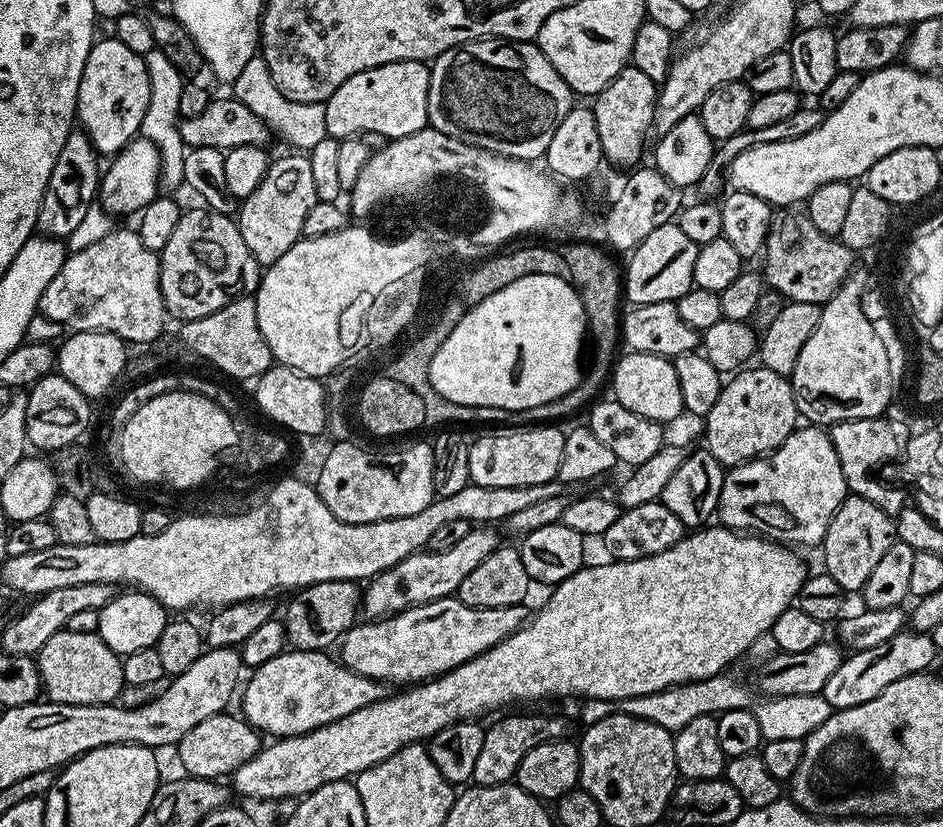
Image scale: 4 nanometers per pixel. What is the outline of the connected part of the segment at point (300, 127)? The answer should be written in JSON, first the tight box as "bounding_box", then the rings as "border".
{"bounding_box":[230,54,328,150],"border":[[[258,54],[250,58],[237,80],[230,84],[230,90],[231,95],[243,102],[258,118],[262,118],[275,135],[277,132],[286,143],[293,144],[296,147],[293,149],[310,150],[328,136],[324,104],[290,102],[290,98],[286,98],[282,90],[274,86],[274,78],[270,78],[270,70]]]}

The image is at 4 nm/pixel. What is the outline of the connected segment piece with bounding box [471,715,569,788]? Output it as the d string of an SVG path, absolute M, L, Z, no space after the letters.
M503 716L496 718L501 718L501 720L494 721L492 725L489 723L484 730L482 751L478 753L478 759L474 765L474 774L471 778L471 783L481 788L509 783L515 777L522 758L526 758L526 754L530 754L530 750L534 750L534 746L542 746L551 740L562 740L569 735L568 724L560 716Z

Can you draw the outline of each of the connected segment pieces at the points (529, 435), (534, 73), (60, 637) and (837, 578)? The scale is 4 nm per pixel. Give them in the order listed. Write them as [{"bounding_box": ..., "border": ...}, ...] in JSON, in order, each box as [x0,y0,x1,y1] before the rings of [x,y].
[{"bounding_box":[469,426,565,486],"border":[[[504,426],[499,430],[488,430],[485,436],[480,436],[469,443],[470,450],[470,481],[478,486],[538,486],[557,479],[562,462],[562,446],[565,433],[559,432],[556,426],[529,426],[517,428]]]},{"bounding_box":[428,38,574,162],"border":[[[485,38],[446,50],[430,64],[428,123],[462,142],[498,156],[536,162],[550,146],[558,122],[574,107],[574,93],[550,66],[539,43]]]},{"bounding_box":[35,628,124,706],"border":[[[64,628],[35,657],[40,671],[42,692],[51,703],[70,706],[98,706],[120,699],[124,691],[123,659],[96,632],[79,632]]]},{"bounding_box":[822,494,896,593],"border":[[[849,494],[842,502],[842,506],[838,506],[838,510],[824,535],[822,545],[822,551],[824,551],[823,571],[827,572],[830,578],[834,578],[834,582],[838,582],[838,586],[842,586],[845,593],[859,593],[864,587],[866,578],[870,578],[874,565],[885,556],[886,550],[890,550],[890,546],[895,539],[896,526],[889,513],[882,511],[874,502],[870,502],[866,498]]]}]

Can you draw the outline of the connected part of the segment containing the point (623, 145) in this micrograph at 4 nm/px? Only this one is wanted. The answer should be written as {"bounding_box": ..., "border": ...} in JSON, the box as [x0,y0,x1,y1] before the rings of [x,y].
{"bounding_box":[594,68,658,165],"border":[[[624,68],[595,97],[594,111],[598,122],[598,138],[602,138],[604,160],[612,164],[635,165],[644,152],[644,139],[653,131],[652,119],[656,113],[658,85],[642,70]]]}

